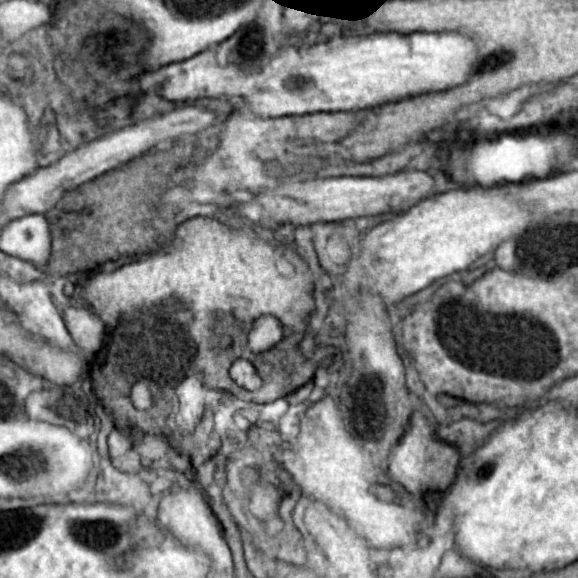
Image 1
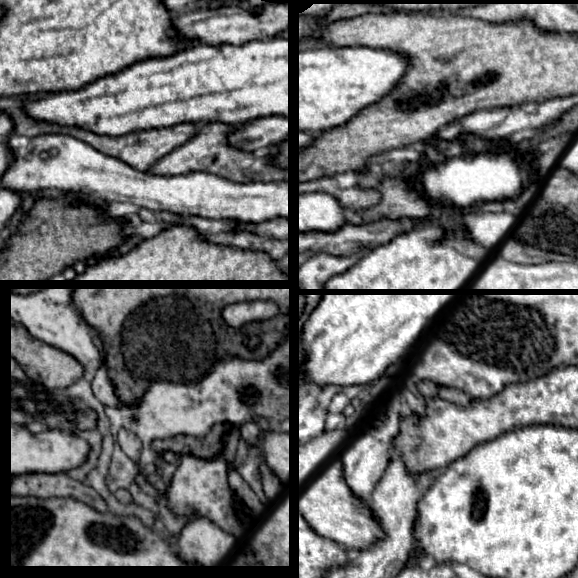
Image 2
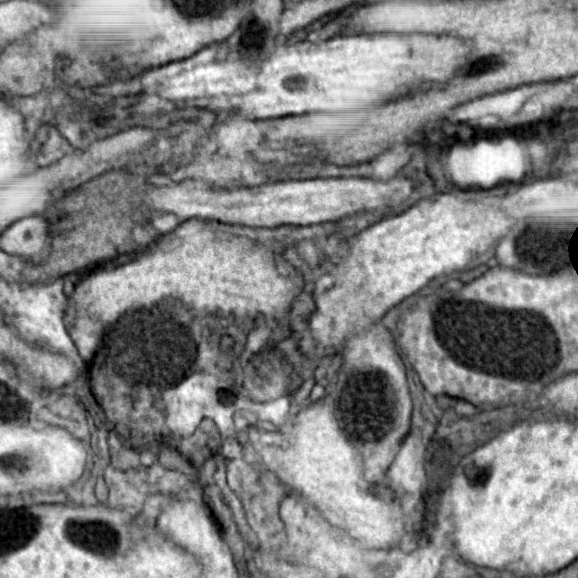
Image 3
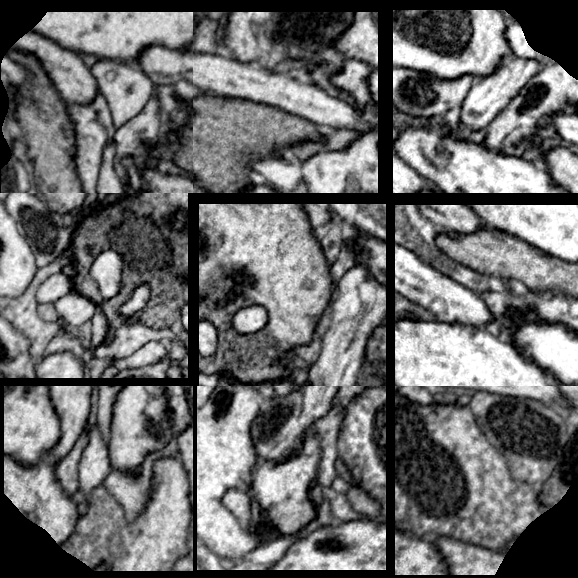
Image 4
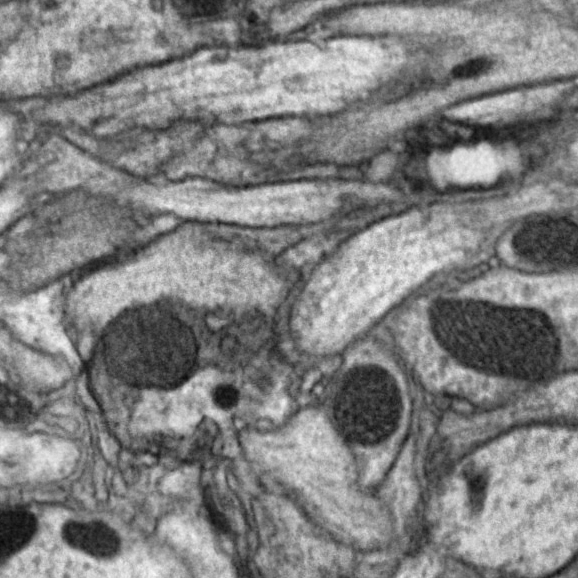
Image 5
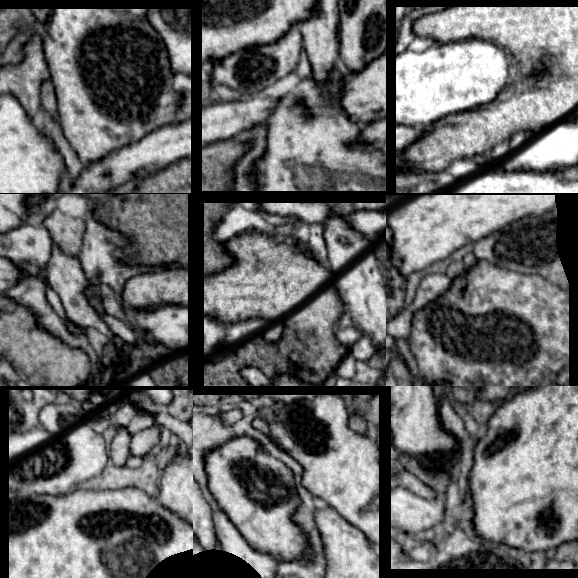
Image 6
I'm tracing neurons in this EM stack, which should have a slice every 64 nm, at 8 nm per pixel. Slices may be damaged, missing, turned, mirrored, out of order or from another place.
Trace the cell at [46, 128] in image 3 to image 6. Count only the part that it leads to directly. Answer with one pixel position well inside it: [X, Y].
[48, 97]

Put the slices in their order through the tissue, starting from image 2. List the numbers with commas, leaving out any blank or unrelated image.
2, 5, 3, 1, 4, 6

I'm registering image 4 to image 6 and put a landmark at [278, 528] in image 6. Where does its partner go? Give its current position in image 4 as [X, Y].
[137, 463]

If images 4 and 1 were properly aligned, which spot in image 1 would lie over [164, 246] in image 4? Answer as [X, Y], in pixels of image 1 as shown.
[176, 341]

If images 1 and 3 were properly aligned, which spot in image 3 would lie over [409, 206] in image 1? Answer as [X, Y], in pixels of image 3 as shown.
[409, 206]

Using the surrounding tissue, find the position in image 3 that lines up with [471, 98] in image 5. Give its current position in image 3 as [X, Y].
[471, 98]

